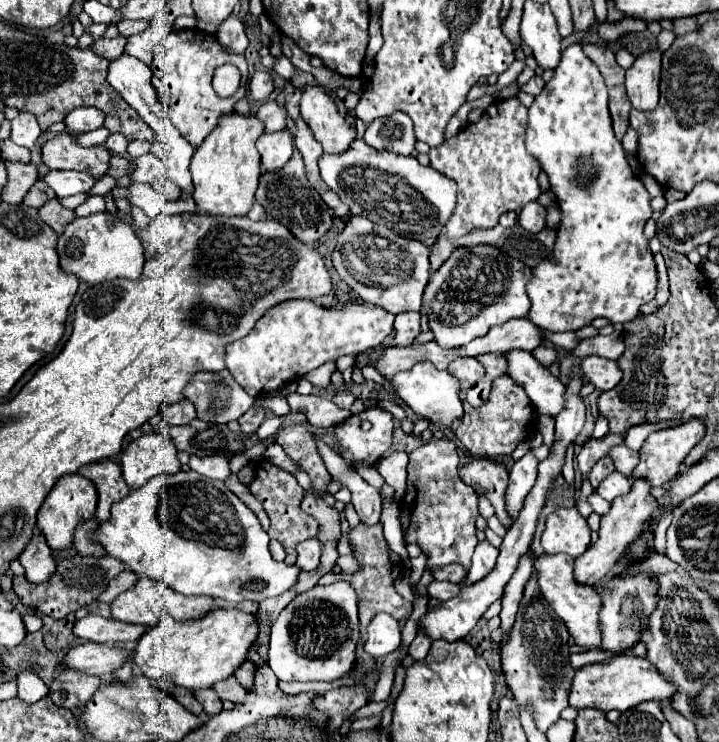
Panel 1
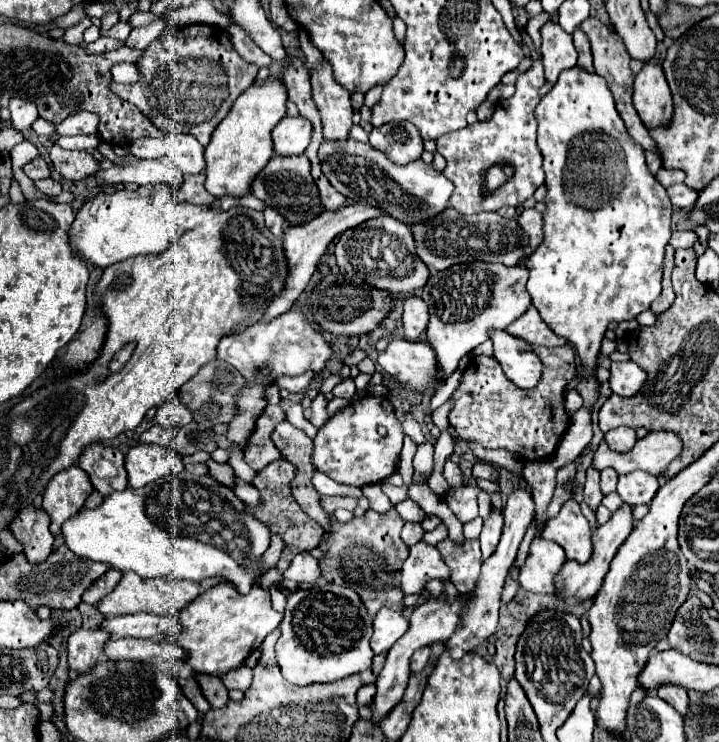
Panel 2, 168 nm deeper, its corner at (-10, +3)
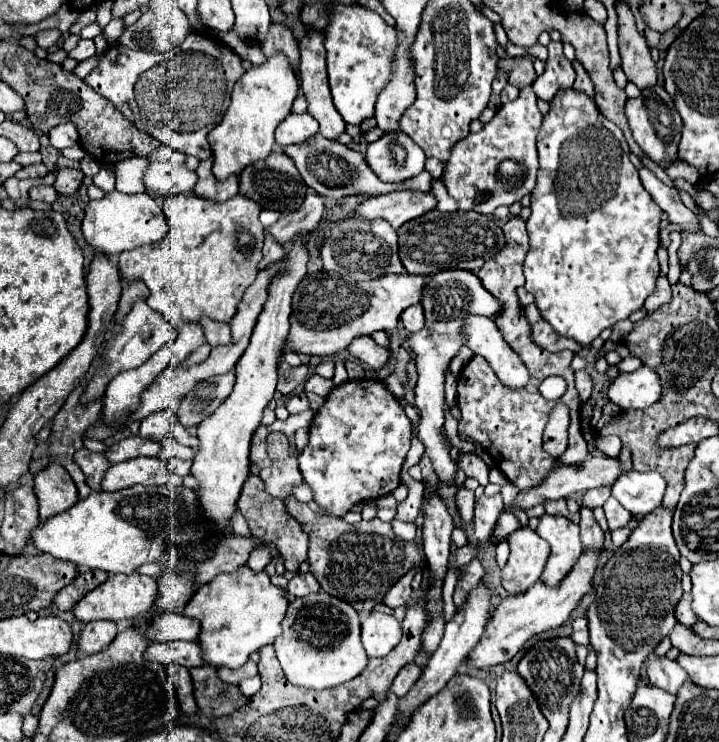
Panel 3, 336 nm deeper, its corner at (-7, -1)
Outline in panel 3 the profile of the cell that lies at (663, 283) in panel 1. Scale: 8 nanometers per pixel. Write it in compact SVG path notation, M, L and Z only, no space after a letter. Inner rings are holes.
M659 247L657 257L659 257L659 263L661 263L661 275L657 279L655 293L645 301L645 311L647 313L653 313L655 309L667 305L667 301L671 301L671 285L667 281L667 249Z

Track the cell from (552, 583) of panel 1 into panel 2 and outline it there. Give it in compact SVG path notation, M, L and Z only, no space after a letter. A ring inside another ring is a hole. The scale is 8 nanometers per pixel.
M536 537L530 545L524 565L520 567L518 583L532 593L554 595L554 573L558 573L564 563L566 553L558 543Z

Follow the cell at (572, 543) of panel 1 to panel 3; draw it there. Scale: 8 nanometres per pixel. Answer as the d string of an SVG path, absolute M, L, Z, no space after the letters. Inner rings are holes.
M541 515L537 535L551 545L551 557L541 579L547 585L559 585L583 553L579 541L579 525L561 515Z

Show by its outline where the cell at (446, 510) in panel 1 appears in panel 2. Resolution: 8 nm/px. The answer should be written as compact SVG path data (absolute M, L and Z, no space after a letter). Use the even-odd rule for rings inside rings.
M444 539L438 543L438 551L442 553L444 563L450 567L450 581L456 585L456 589L460 593L472 591L482 563L478 539L464 541L464 545L454 545L450 539Z

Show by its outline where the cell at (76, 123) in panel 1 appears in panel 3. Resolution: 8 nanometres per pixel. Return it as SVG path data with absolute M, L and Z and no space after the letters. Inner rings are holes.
M61 123L61 125L57 125L49 131L49 141L57 149L73 147L73 145L79 143L79 131L71 123Z

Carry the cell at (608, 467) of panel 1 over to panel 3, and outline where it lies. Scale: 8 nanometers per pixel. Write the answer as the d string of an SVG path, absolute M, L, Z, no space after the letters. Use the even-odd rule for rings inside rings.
M597 487L597 489L587 491L587 493L581 497L581 505L589 507L589 509L597 509L597 507L601 507L609 497L611 497L611 487Z

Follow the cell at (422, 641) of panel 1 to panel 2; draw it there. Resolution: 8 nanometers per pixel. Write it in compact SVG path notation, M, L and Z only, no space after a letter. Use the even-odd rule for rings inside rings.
M422 647L418 649L412 657L410 657L410 671L416 673L416 671L422 671L428 663L428 657L430 657L430 649L428 647Z

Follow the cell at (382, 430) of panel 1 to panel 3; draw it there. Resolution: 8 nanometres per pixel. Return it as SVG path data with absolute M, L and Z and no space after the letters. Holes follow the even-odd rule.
M347 381L335 387L317 411L309 429L309 443L299 455L299 469L313 489L315 501L331 515L343 517L351 505L379 499L401 483L399 473L409 441L411 421L381 381Z

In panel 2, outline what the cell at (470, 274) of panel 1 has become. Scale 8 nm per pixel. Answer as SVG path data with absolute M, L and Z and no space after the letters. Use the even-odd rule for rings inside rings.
M484 261L452 265L428 279L422 289L422 299L430 309L426 341L436 353L436 381L446 381L456 371L458 361L488 339L488 329L506 329L532 305L526 281L528 271L524 267L490 265Z

